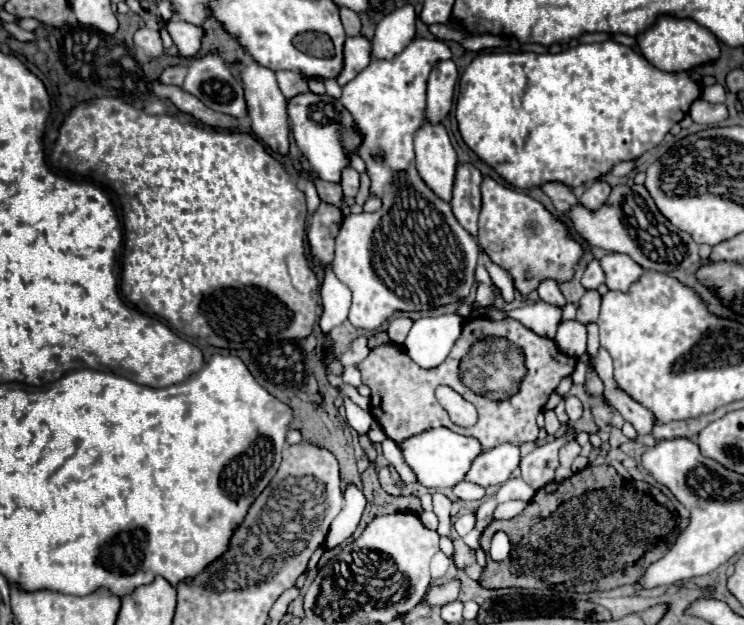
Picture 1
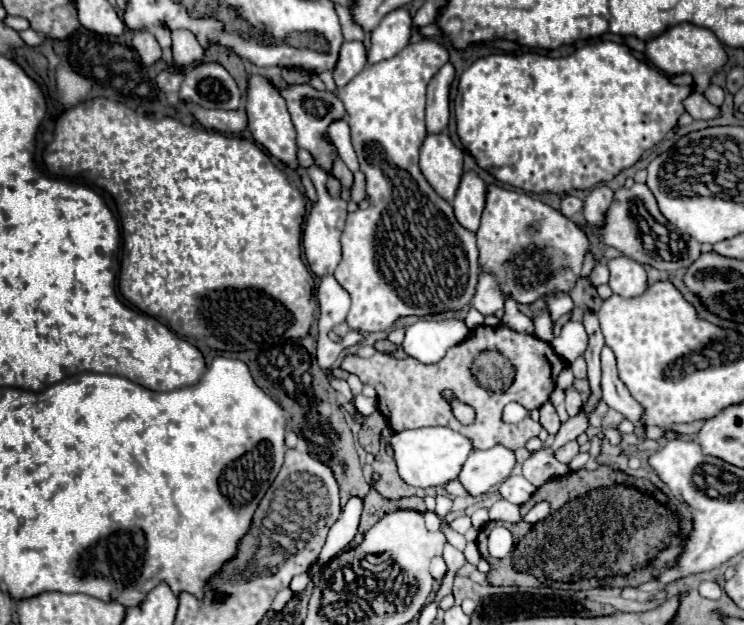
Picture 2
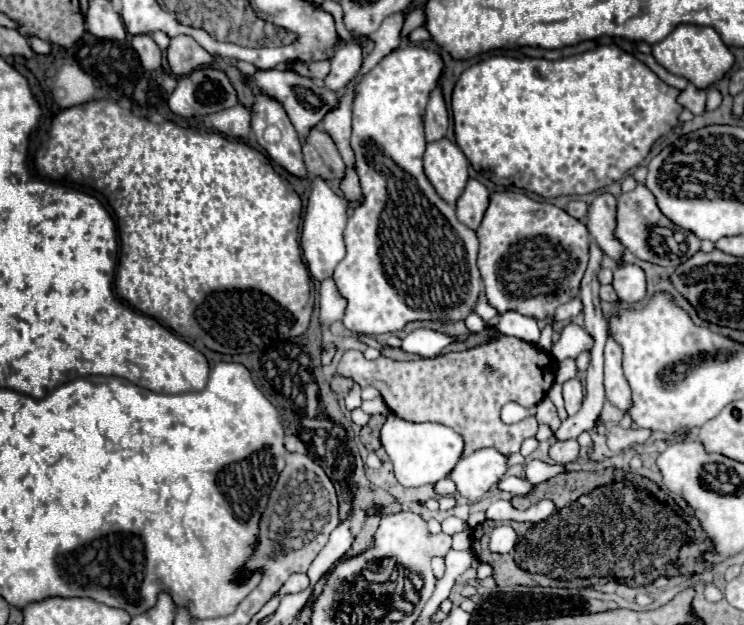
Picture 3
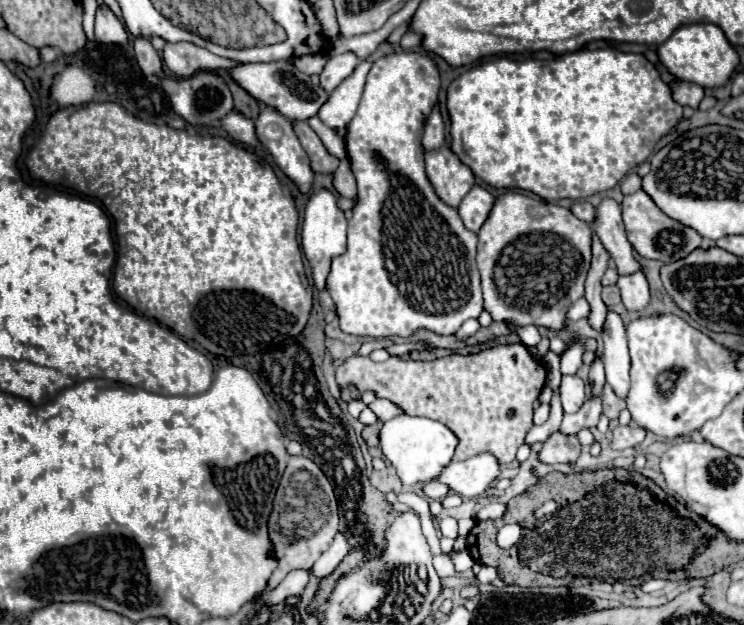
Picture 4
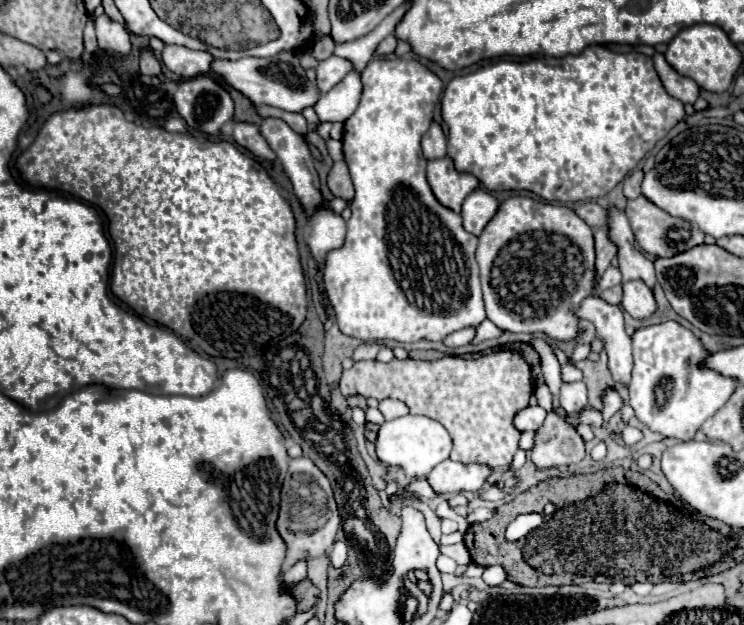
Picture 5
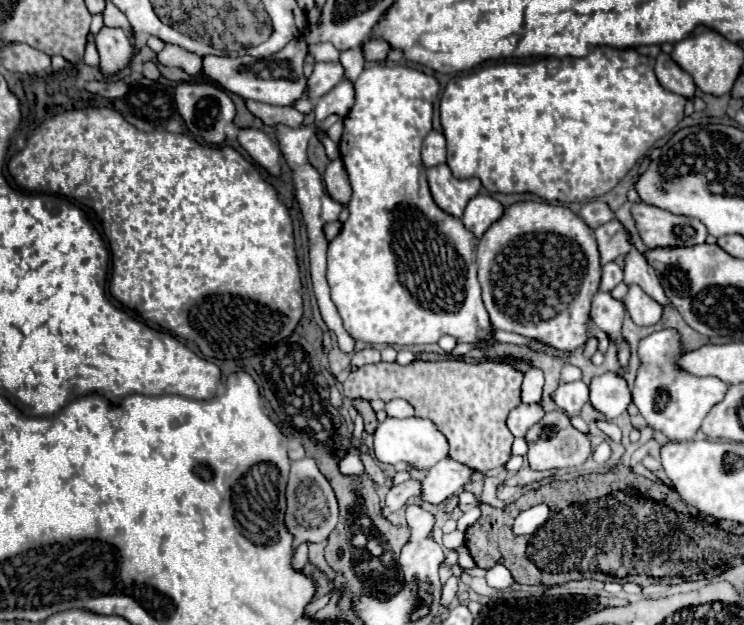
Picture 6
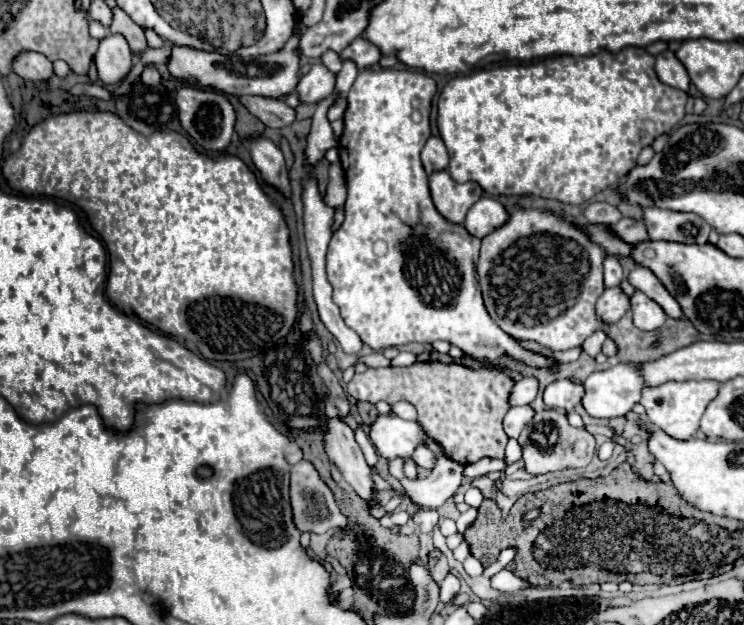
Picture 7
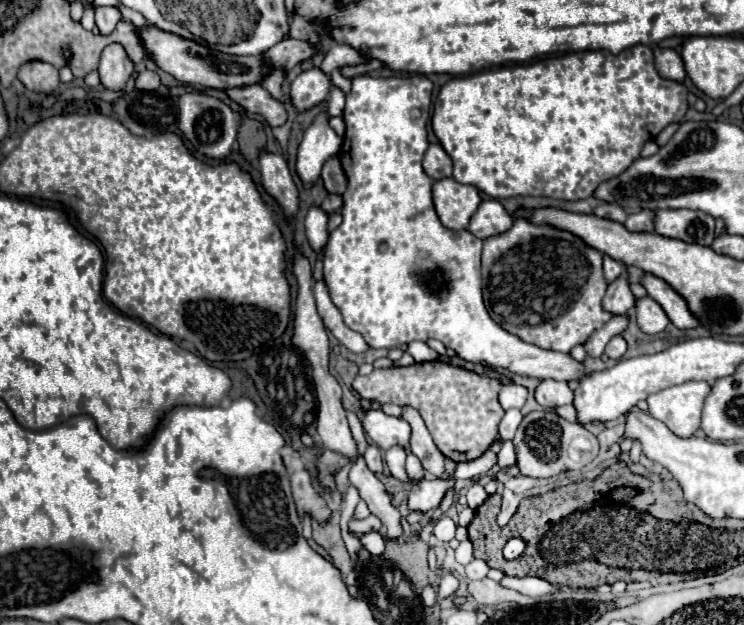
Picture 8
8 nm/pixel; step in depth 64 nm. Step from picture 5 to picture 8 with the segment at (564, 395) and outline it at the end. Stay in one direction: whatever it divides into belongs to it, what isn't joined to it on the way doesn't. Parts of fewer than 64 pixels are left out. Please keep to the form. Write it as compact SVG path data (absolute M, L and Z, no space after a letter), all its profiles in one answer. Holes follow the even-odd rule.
M542 380L538 388L534 390L534 398L538 404L542 404L546 410L562 404L572 404L572 390L566 382L556 380Z

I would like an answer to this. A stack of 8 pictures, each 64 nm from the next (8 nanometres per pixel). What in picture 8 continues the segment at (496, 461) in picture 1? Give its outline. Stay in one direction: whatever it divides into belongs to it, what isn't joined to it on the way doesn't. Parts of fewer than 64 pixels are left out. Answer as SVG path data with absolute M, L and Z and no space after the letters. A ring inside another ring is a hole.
M392 446L390 450L384 452L384 460L386 460L386 466L388 466L388 472L400 480L408 480L405 472L406 452L402 446ZM446 460L446 470L450 474L450 480L444 482L440 478L436 480L420 480L418 484L412 486L410 496L408 496L408 510L410 512L418 512L418 510L428 510L428 508L436 508L446 492L448 486L454 484L454 466L456 462Z

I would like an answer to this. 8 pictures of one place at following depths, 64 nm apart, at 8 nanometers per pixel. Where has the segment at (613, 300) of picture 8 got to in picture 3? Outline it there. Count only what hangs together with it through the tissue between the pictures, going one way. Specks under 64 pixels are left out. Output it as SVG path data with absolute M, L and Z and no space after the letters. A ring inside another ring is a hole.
M580 298L570 300L568 304L564 304L564 308L558 308L558 310L556 310L556 316L554 316L548 324L552 324L555 321L570 320L570 318L582 314L582 310L584 310L584 304L582 304ZM608 336L606 348L604 348L604 386L606 386L606 398L628 412L630 408L630 386L622 370L622 346L614 340L614 336Z

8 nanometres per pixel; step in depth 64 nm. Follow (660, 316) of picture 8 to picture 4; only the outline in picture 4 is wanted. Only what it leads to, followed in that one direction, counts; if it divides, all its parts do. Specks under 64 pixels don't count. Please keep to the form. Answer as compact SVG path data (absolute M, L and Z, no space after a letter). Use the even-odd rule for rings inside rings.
M636 272L632 276L620 276L618 288L622 292L622 302L626 310L642 312L650 304L650 290L642 272Z

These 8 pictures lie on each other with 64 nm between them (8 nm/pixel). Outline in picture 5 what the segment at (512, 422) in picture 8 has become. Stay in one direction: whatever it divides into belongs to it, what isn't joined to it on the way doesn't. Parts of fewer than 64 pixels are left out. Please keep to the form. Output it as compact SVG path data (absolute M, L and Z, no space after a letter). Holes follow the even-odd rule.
M526 406L514 414L512 422L518 432L530 432L530 430L536 430L544 422L546 414L548 412L540 406Z

